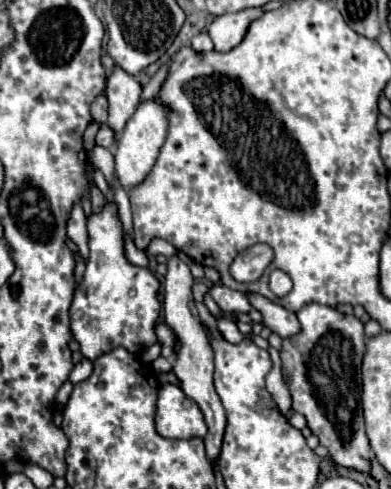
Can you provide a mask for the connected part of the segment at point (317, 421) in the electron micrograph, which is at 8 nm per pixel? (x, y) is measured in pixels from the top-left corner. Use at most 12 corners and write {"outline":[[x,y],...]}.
{"outline":[[305,304],[285,338],[291,408],[357,472],[363,324]]}

